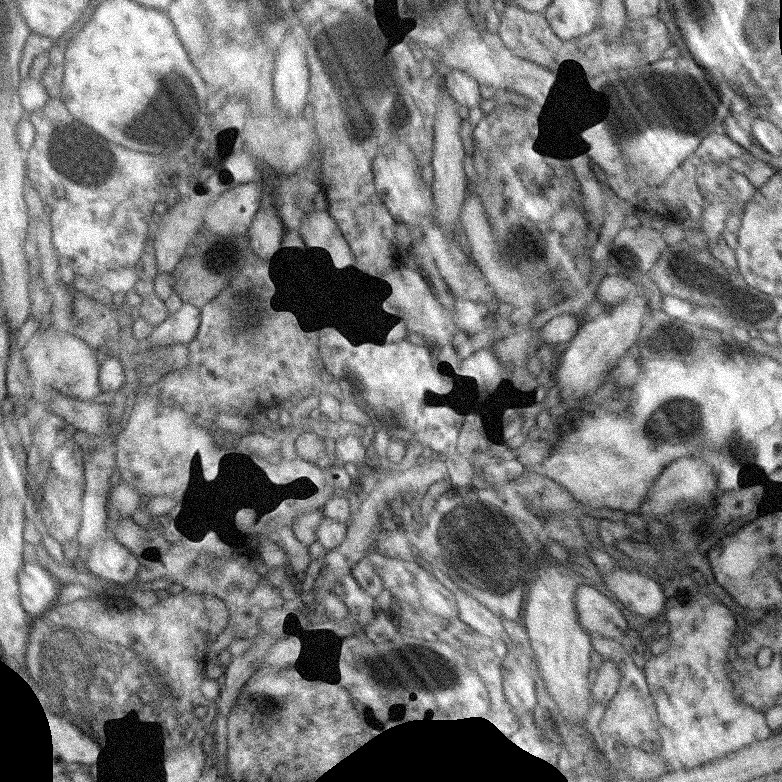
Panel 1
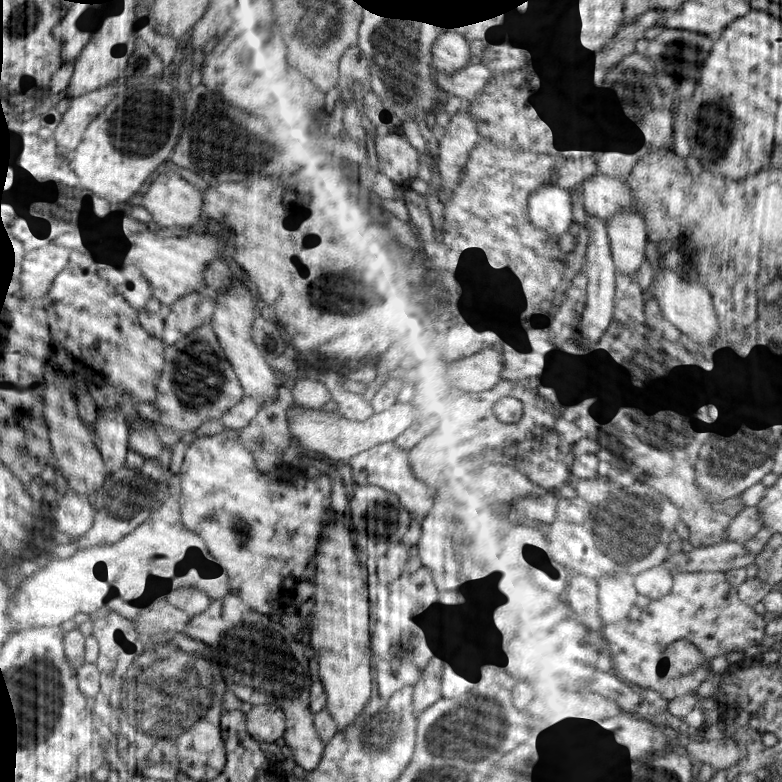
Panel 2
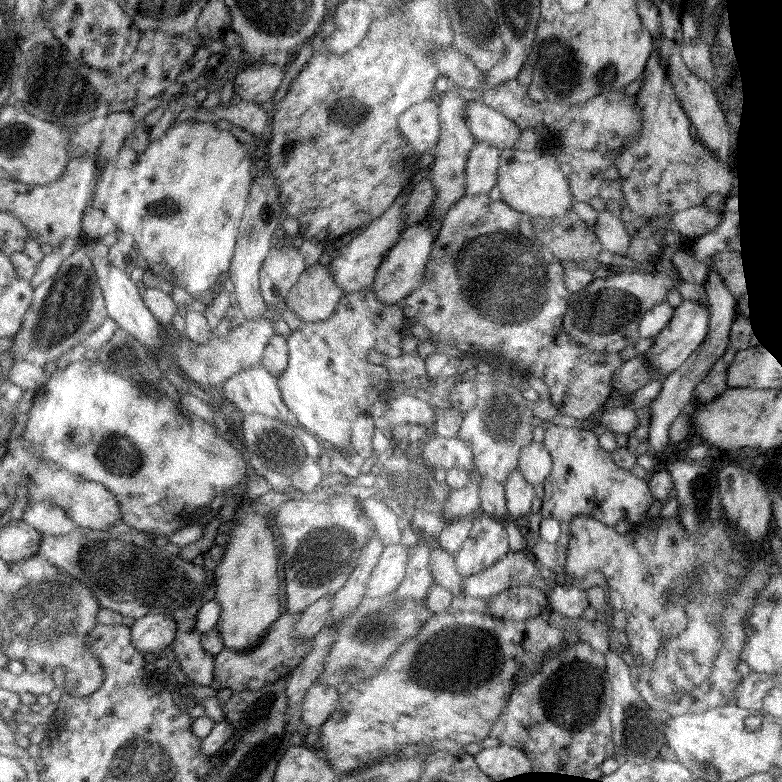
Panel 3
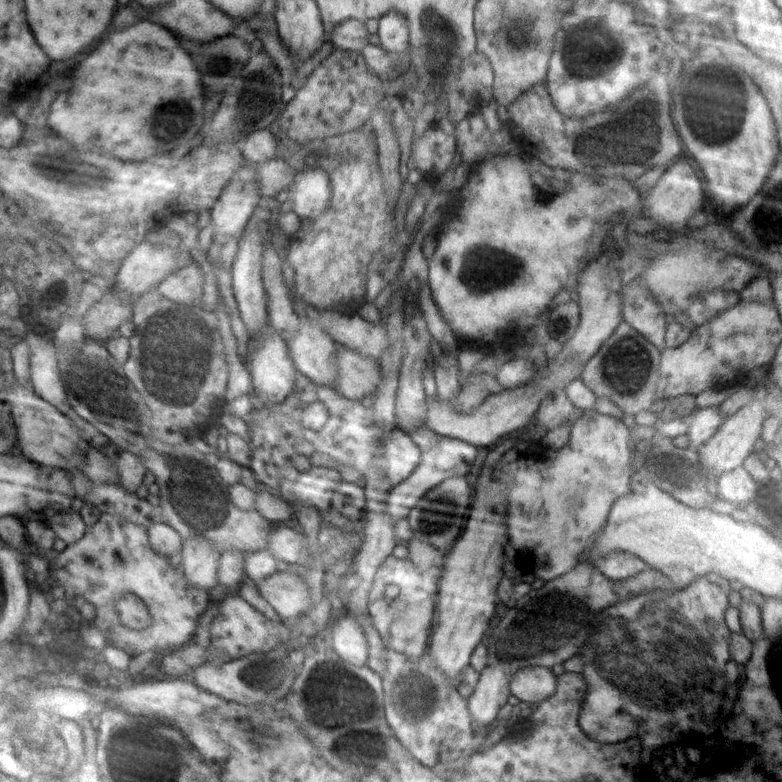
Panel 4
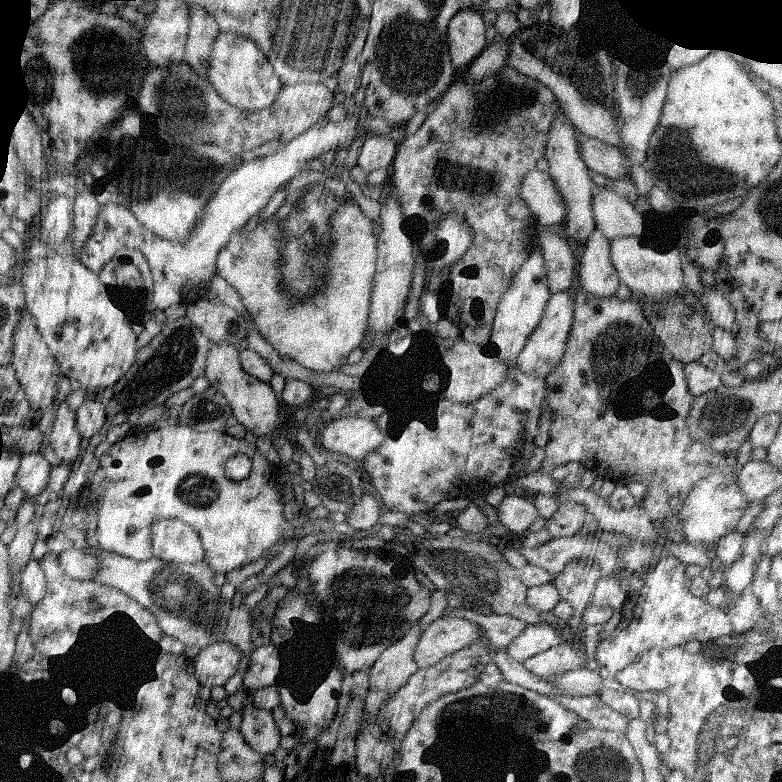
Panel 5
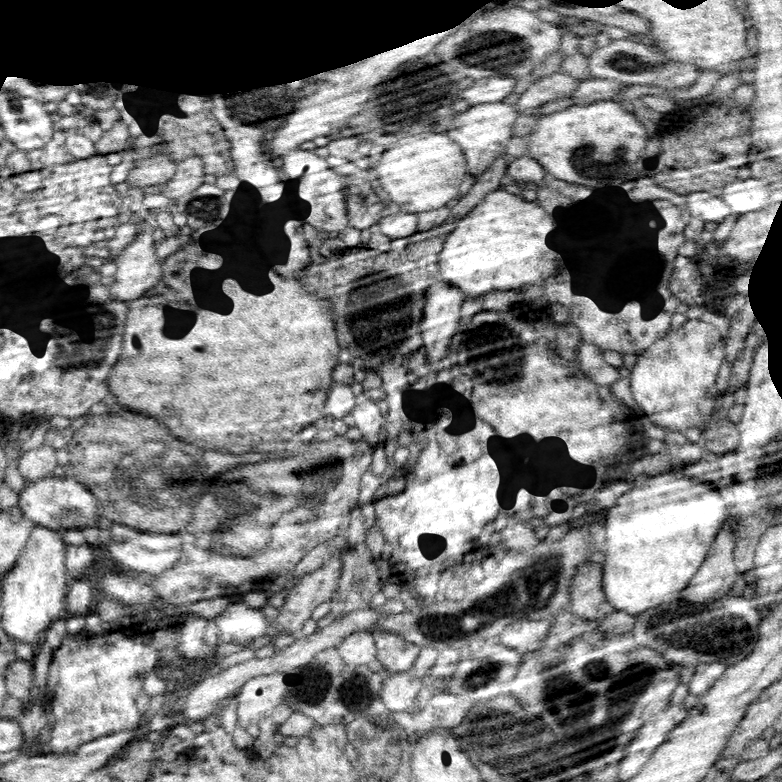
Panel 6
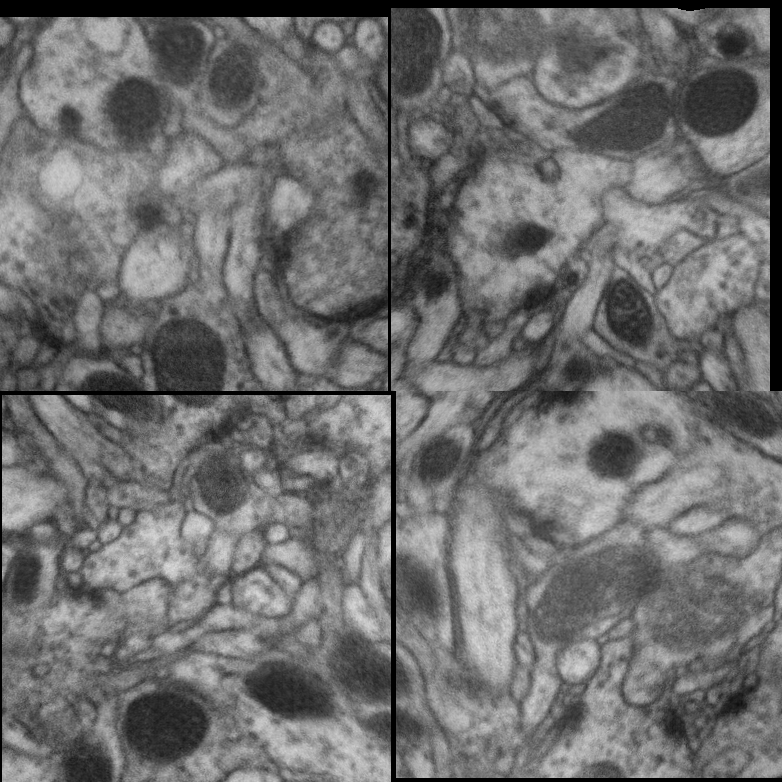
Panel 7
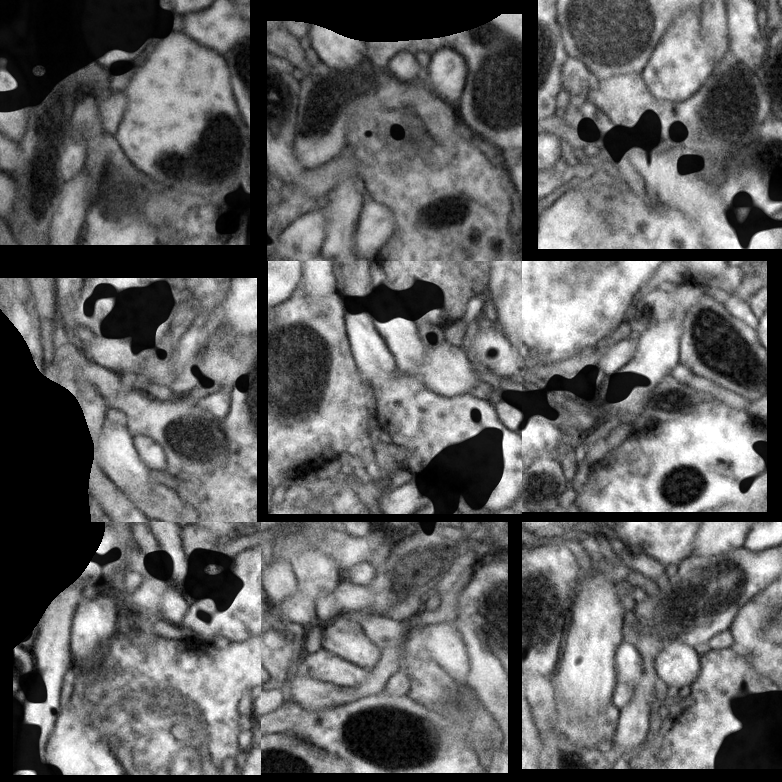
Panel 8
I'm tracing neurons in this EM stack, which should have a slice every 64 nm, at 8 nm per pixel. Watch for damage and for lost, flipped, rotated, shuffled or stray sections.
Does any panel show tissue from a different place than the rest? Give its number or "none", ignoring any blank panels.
6

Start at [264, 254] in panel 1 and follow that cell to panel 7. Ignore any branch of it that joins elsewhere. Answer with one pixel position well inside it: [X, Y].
[208, 230]

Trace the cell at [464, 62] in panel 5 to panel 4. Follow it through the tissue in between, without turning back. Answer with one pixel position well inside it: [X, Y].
[393, 31]

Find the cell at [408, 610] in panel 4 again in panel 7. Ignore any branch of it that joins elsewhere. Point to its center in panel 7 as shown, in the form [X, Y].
[410, 558]

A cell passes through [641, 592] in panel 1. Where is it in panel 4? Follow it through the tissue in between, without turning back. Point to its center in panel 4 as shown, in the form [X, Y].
[532, 685]

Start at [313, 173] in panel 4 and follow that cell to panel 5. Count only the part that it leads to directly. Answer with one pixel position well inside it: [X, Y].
[542, 197]

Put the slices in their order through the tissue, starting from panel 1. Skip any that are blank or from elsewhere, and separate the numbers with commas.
1, 5, 8, 3, 7, 2, 4

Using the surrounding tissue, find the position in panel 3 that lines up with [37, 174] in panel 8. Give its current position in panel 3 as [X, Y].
[731, 71]

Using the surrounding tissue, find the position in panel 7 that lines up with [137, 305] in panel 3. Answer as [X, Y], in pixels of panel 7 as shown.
[565, 322]

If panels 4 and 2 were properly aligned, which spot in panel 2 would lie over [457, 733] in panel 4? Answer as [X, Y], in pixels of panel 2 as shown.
[329, 774]

